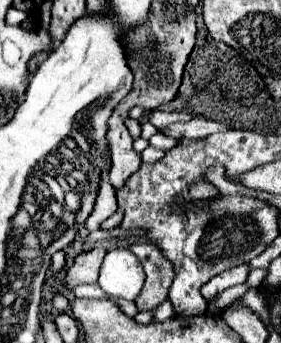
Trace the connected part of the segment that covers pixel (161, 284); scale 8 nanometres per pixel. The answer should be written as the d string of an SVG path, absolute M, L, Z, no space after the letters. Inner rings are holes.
M149 242L128 247L140 260L145 272L144 288L134 300L138 310L152 310L168 298L168 290L173 282L175 272L170 261L160 250Z

